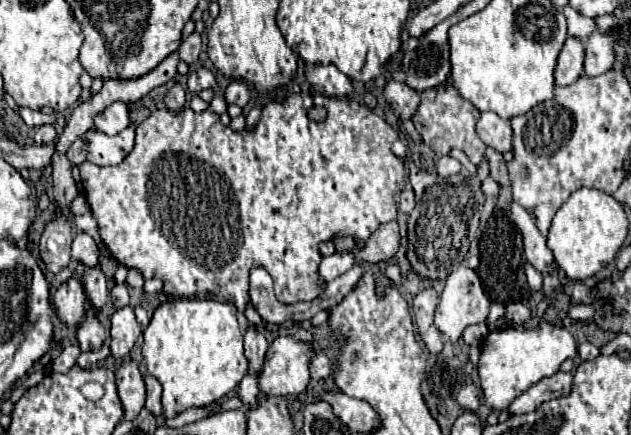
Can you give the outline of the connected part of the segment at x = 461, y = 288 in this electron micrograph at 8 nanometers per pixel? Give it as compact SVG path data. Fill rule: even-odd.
M459 266L457 270L453 270L445 282L445 290L441 294L441 302L435 310L435 326L437 330L451 342L457 344L457 340L461 338L463 330L471 324L481 324L487 320L489 314L489 298L483 292L483 286L479 282L479 276L467 268L467 266Z

